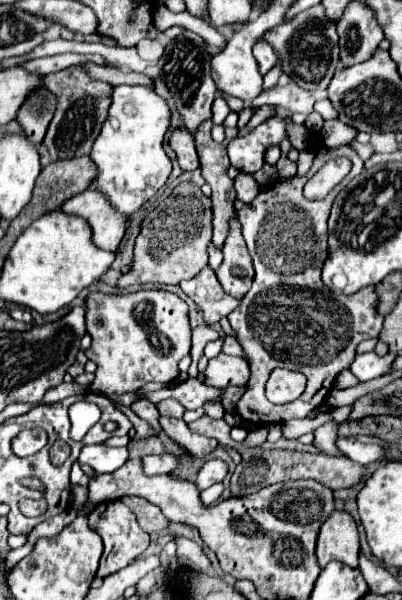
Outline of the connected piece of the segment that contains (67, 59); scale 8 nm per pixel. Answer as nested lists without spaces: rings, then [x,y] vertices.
[[[65,53],[51,57],[29,60],[23,63],[22,67],[25,70],[28,70],[28,72],[45,75],[49,73],[56,73],[70,66],[79,65],[86,62],[93,62],[98,65],[108,65],[106,60],[100,55]]]

